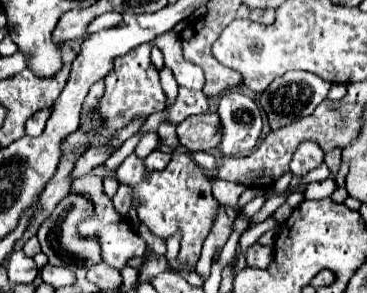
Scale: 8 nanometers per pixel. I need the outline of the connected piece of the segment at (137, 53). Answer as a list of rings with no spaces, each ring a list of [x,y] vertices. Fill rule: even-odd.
[[[144,43],[132,51],[128,51],[128,55],[122,55],[120,59],[116,59],[114,69],[106,75],[104,83],[106,83],[106,93],[100,101],[100,115],[104,119],[102,127],[98,131],[94,131],[92,135],[76,131],[72,133],[66,141],[62,151],[70,151],[76,149],[80,145],[88,145],[88,147],[100,147],[100,143],[108,141],[108,135],[112,135],[112,131],[124,127],[124,123],[128,123],[128,119],[132,119],[132,115],[150,115],[156,111],[164,111],[166,107],[166,95],[160,87],[160,77],[158,77],[158,69],[152,65],[150,61],[150,43]]]

